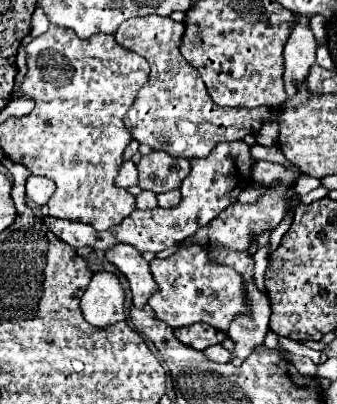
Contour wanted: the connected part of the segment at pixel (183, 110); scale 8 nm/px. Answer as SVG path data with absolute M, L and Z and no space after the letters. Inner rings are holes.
M138 16L126 20L114 34L116 42L136 54L144 56L150 64L150 78L138 90L134 104L126 114L126 128L140 144L148 144L152 150L164 150L170 156L180 158L204 158L218 142L244 140L248 134L258 134L264 122L272 118L280 120L278 110L266 106L258 108L222 108L210 100L198 70L186 64L180 54L184 24L166 16Z

